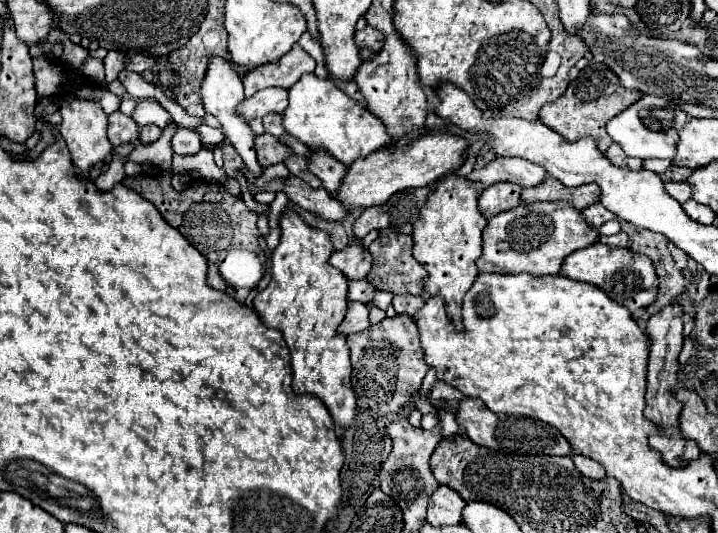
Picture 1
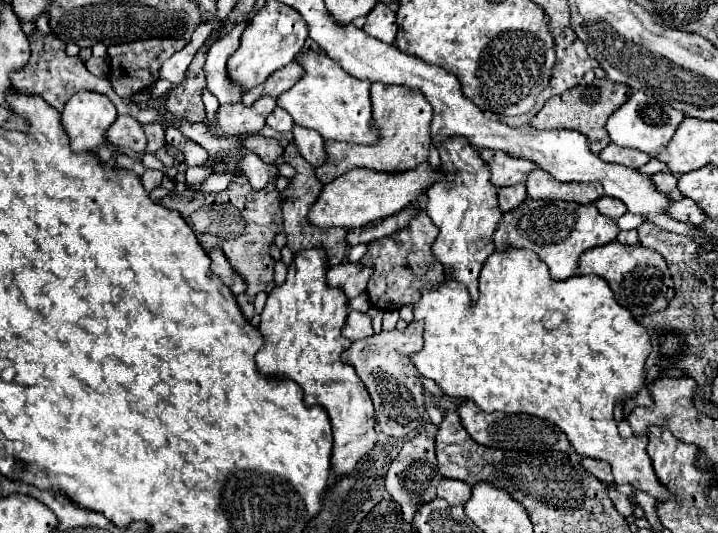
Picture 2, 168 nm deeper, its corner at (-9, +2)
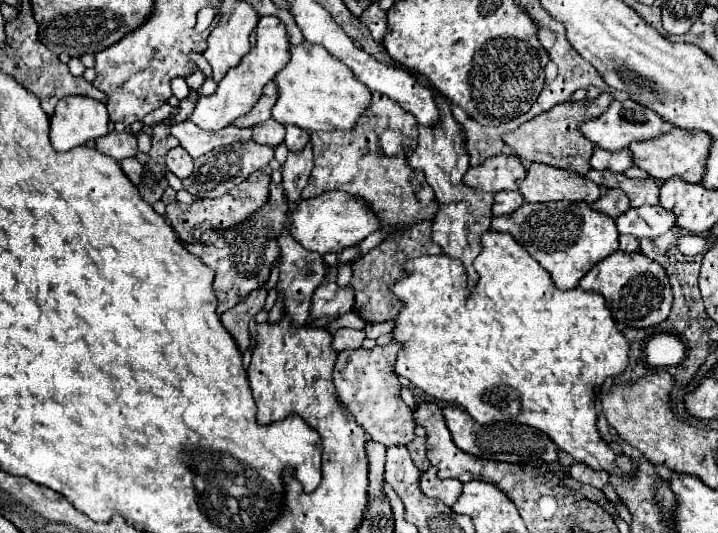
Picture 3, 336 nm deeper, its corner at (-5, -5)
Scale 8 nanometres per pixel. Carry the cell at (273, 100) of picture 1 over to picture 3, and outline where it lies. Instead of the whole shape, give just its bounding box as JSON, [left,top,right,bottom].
[171,121,253,159]

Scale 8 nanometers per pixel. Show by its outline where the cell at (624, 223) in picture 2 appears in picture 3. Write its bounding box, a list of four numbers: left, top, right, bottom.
[615,205,675,239]

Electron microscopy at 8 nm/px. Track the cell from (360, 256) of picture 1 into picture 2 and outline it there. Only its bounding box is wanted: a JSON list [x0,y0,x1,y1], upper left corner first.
[327,262,371,298]

